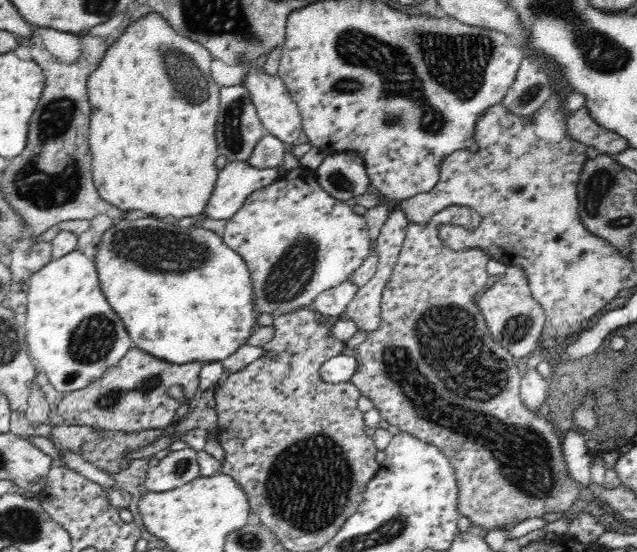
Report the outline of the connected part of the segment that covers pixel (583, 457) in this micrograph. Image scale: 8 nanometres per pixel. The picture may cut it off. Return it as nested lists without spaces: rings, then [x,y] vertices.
[[[570,430],[562,441],[562,454],[569,475],[582,485],[590,485],[590,463],[592,458],[586,449],[586,440],[576,430]]]

